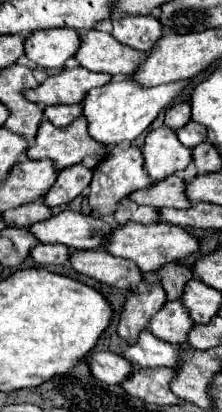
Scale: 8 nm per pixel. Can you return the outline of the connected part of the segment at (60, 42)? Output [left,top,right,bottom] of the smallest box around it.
[24,29,80,69]

